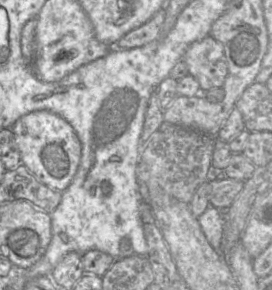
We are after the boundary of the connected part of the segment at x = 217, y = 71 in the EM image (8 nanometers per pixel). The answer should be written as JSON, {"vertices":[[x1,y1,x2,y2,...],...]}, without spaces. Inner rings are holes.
{"vertices":[[211,35,192,43,183,56,189,74,196,78,202,93,221,88,228,75,223,45]]}

